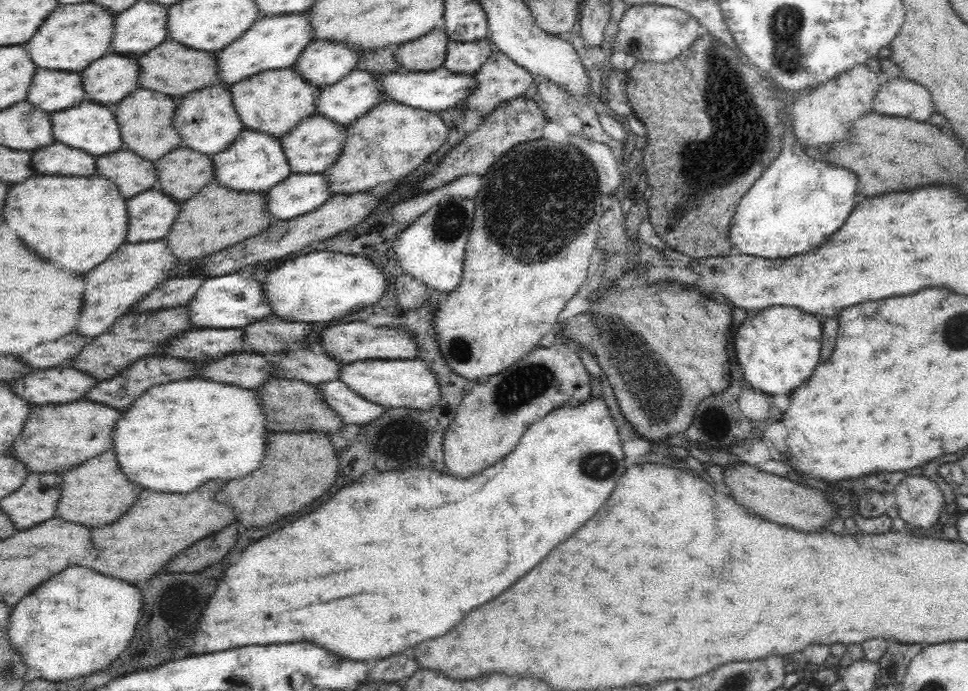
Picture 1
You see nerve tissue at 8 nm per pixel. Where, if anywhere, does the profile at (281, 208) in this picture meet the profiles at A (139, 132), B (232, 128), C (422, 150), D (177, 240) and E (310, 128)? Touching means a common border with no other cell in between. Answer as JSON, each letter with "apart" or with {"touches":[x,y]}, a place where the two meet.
{"A":"apart","B":"apart","C":{"touches":[328,183]},"D":{"touches":[267,207]},"E":{"touches":[309,173]}}

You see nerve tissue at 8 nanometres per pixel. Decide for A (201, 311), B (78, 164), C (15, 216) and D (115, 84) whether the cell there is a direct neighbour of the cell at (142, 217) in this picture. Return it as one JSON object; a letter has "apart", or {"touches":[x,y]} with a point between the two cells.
{"A":"apart","B":"apart","C":{"touches":[127,220]},"D":"apart"}

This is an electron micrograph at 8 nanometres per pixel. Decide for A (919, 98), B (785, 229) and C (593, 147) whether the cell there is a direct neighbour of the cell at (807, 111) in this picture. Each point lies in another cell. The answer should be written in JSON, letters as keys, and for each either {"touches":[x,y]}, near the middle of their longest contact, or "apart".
{"A":{"touches":[874,97]},"B":{"touches":[793,135]},"C":"apart"}

